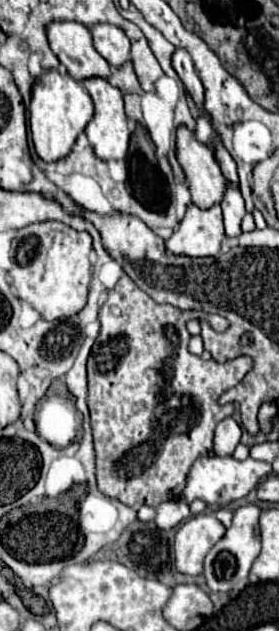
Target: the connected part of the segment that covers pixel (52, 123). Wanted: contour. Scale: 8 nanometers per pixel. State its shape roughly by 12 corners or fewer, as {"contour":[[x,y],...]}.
{"contour":[[49,71],[35,83],[29,127],[53,163],[71,153],[93,101],[79,81]]}

